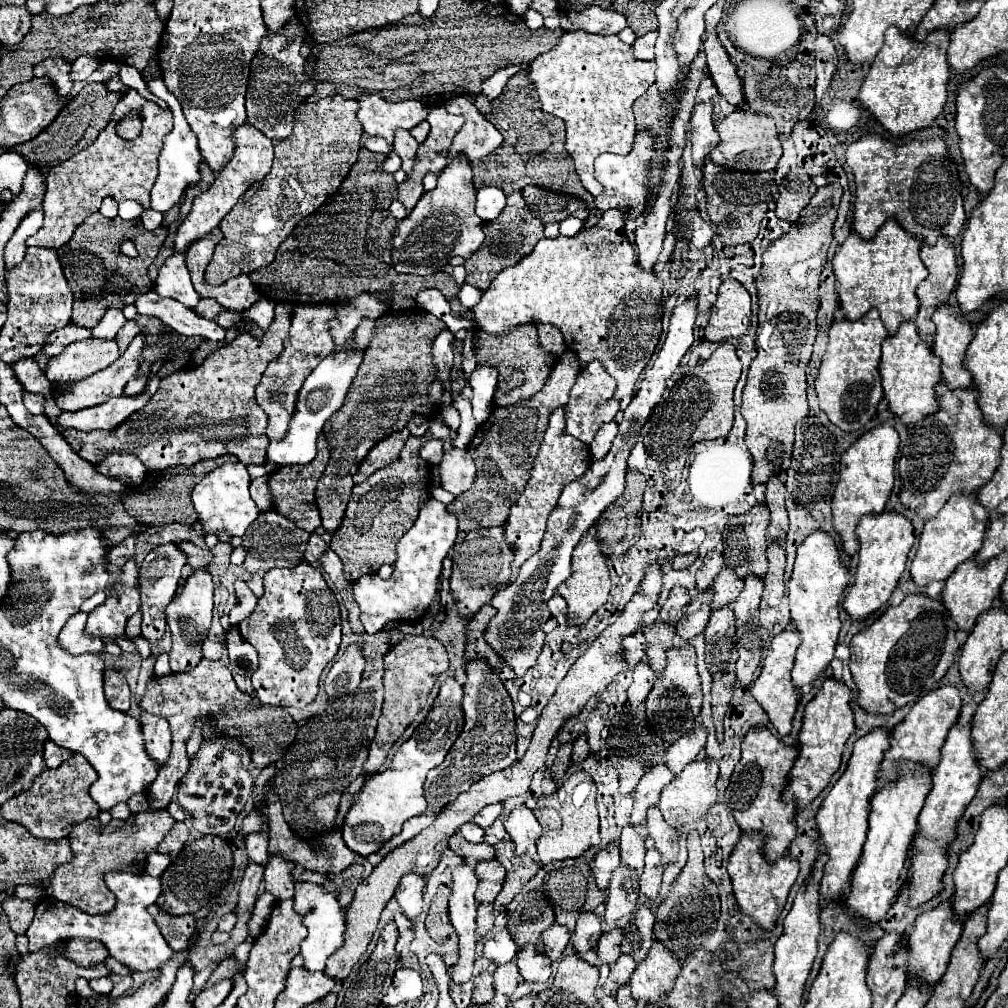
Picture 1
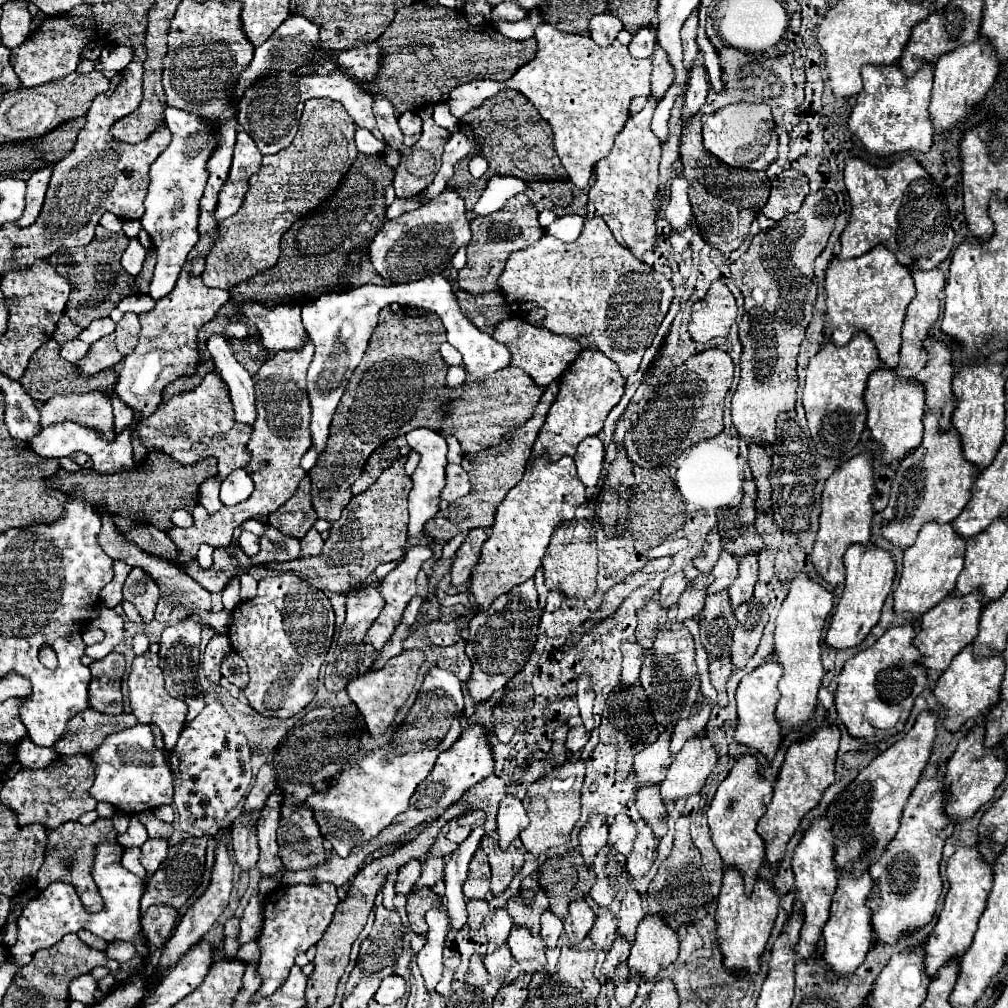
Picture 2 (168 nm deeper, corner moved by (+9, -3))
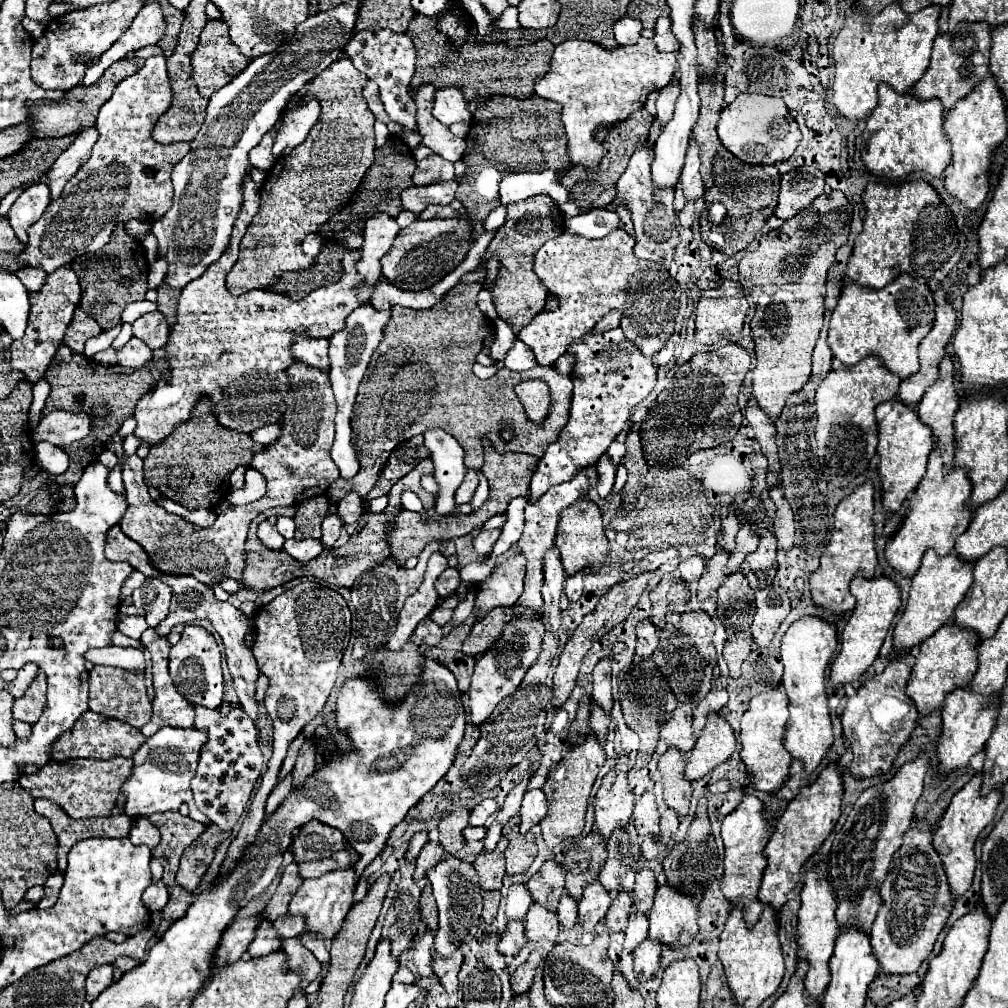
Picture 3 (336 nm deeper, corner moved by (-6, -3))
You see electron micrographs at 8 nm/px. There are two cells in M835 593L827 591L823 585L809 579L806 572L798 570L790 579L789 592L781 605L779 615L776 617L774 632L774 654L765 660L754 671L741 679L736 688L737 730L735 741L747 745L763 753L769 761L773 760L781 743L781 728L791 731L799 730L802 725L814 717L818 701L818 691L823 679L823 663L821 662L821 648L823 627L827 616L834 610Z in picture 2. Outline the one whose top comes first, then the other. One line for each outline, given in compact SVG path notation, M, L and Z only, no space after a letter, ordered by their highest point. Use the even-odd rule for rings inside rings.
M798 570L790 579L789 592L776 617L774 632L774 656L784 669L778 683L780 698L776 705L778 724L787 730L799 730L802 725L814 717L818 701L818 691L823 679L821 648L823 627L827 616L834 610L835 593L827 591L823 585L809 579L806 572Z
M776 656L765 658L754 671L741 679L735 694L738 715L735 741L760 751L769 761L776 756L782 740L782 726L776 719L776 705L780 698L778 683L783 673L784 669Z

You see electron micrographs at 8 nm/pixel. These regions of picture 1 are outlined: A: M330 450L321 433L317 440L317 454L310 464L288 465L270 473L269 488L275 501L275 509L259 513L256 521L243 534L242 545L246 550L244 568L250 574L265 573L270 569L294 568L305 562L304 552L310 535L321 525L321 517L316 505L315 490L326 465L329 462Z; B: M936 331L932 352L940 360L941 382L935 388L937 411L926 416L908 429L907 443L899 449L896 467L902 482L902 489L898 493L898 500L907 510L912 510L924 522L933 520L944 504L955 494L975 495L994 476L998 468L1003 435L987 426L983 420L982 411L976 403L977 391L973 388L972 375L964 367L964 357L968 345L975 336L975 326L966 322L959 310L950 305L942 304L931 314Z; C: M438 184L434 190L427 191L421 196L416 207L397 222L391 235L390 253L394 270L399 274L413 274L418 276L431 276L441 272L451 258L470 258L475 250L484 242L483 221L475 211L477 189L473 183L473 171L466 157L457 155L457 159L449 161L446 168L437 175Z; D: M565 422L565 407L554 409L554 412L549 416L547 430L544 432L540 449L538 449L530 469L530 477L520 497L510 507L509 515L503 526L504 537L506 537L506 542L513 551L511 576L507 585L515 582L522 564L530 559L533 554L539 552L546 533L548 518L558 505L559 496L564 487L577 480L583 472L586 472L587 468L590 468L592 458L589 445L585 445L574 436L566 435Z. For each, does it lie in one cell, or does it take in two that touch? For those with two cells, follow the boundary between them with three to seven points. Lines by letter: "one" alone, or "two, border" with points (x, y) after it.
A: two, border (274, 509), (292, 521), (310, 534)
B: two, border (941, 382), (950, 390), (972, 388)
C: one
D: one

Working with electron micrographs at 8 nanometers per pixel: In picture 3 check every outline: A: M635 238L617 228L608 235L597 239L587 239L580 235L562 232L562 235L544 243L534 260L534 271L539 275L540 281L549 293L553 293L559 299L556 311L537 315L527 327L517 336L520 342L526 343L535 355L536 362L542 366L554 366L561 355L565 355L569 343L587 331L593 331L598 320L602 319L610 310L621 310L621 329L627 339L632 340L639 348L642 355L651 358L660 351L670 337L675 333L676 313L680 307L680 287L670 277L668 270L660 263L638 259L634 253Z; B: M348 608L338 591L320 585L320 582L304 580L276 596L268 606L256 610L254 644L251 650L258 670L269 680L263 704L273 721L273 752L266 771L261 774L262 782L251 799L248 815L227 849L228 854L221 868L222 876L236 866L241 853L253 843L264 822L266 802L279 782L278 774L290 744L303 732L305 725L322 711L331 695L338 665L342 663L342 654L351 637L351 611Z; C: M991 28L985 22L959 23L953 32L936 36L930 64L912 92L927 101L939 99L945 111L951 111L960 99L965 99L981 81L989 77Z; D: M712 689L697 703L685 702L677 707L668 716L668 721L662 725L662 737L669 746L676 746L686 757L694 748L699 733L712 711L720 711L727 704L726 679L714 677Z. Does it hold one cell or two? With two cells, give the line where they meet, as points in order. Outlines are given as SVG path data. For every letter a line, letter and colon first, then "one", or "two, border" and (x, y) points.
A: one
B: one
C: one
D: two, border (696, 705), (692, 711), (692, 729), (696, 733)

